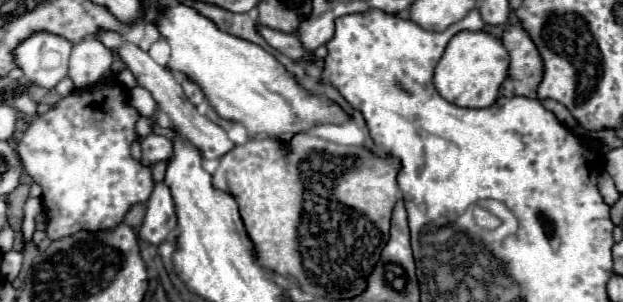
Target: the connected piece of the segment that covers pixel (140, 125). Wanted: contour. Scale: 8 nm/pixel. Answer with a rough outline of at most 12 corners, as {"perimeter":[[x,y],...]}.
{"perimeter":[[159,110],[147,118],[137,120],[135,132],[143,140],[151,132],[151,124],[159,120]]}

